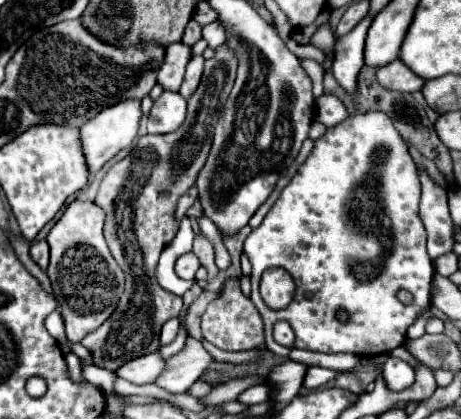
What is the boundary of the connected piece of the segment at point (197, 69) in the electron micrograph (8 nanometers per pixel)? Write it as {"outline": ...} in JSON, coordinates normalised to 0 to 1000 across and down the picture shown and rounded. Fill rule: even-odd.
{"outline":[[[416,134],[408,158],[403,158],[403,181],[399,181],[399,196],[390,205],[390,224],[408,239],[421,215],[430,210],[430,196],[434,196],[434,181],[438,181],[438,162],[443,162],[443,138],[438,134]]]}

